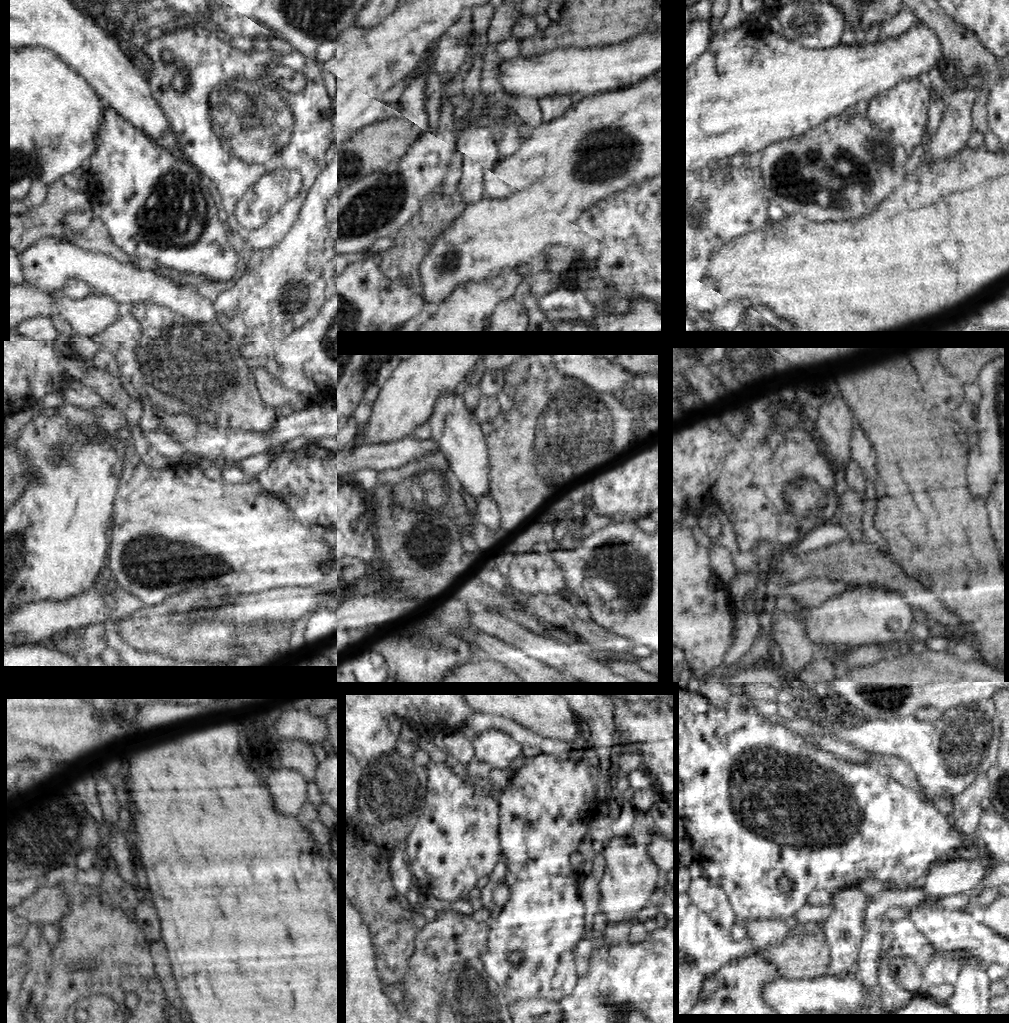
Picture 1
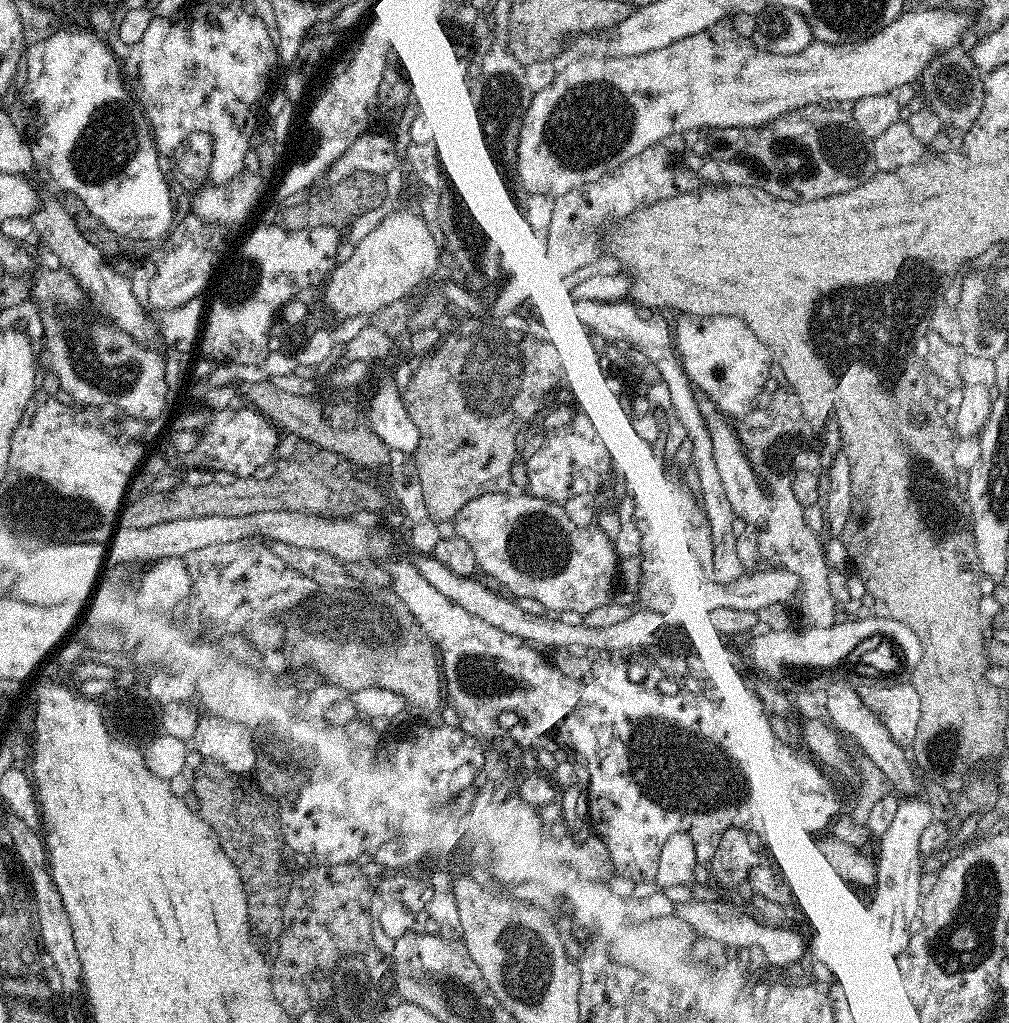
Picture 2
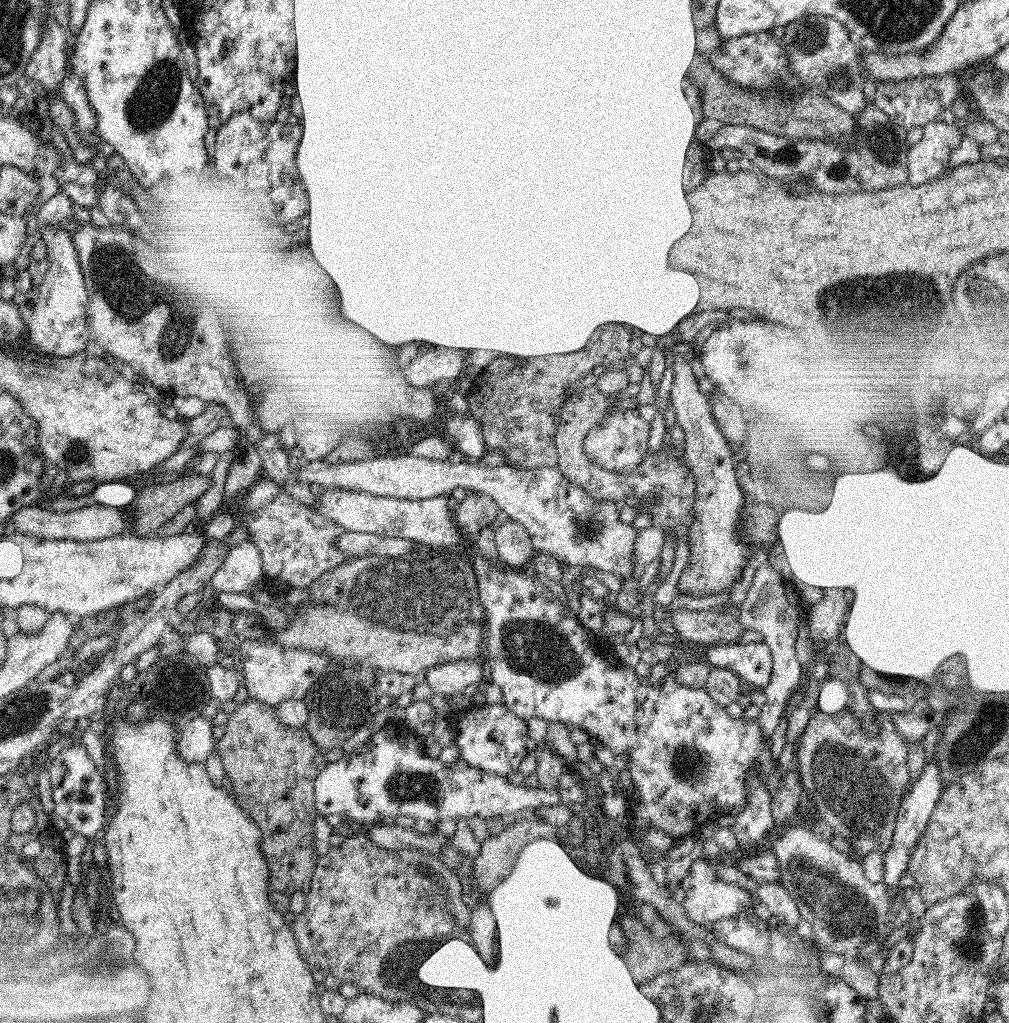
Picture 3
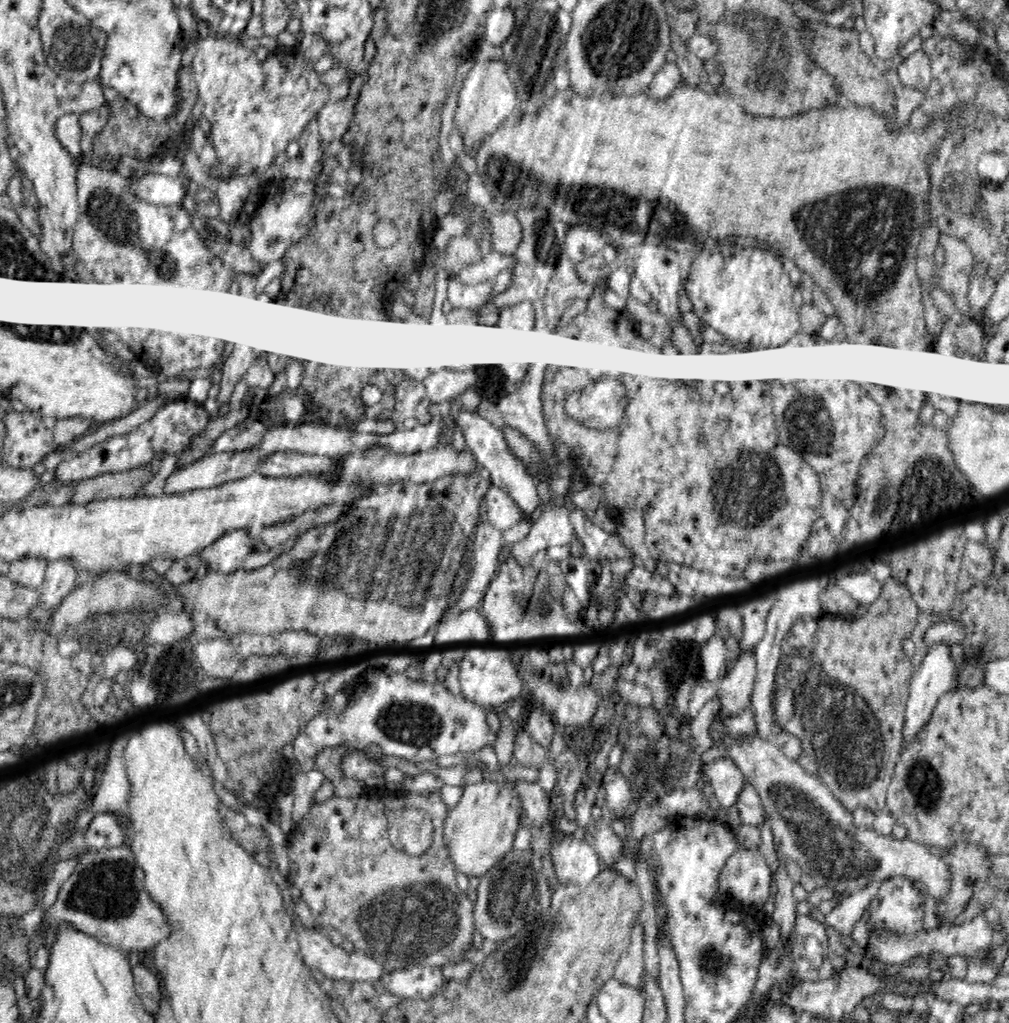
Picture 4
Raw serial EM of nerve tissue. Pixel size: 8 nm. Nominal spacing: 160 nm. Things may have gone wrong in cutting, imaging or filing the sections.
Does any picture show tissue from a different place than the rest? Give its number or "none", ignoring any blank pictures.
none

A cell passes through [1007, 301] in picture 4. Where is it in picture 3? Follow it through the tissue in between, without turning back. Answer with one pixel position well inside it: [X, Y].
[997, 397]

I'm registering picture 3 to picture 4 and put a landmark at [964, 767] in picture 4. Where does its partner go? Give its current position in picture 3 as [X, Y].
[974, 831]

